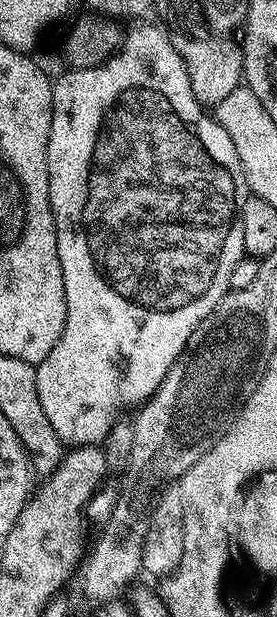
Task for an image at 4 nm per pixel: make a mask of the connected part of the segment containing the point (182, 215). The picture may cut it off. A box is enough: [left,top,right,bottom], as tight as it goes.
[36,25,248,447]

